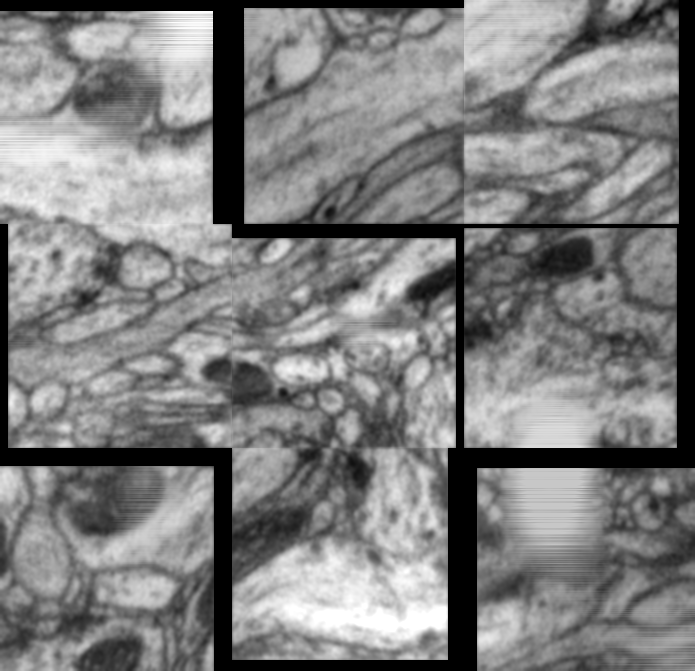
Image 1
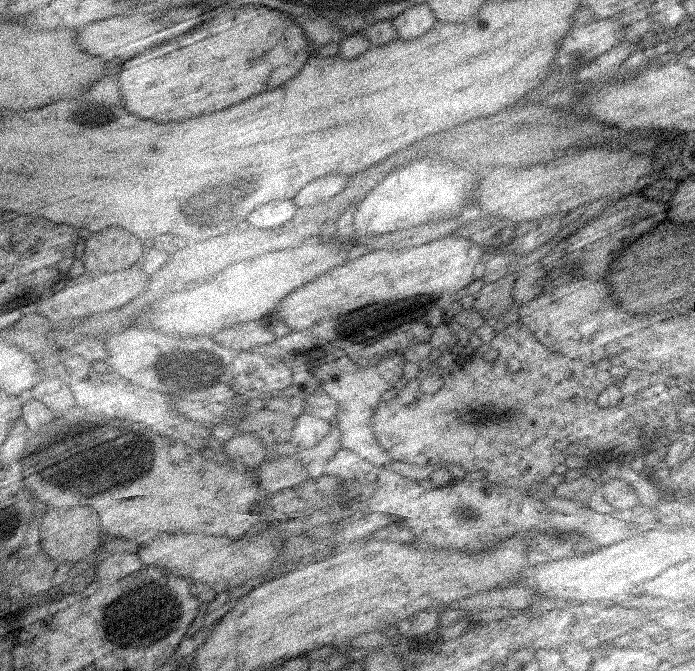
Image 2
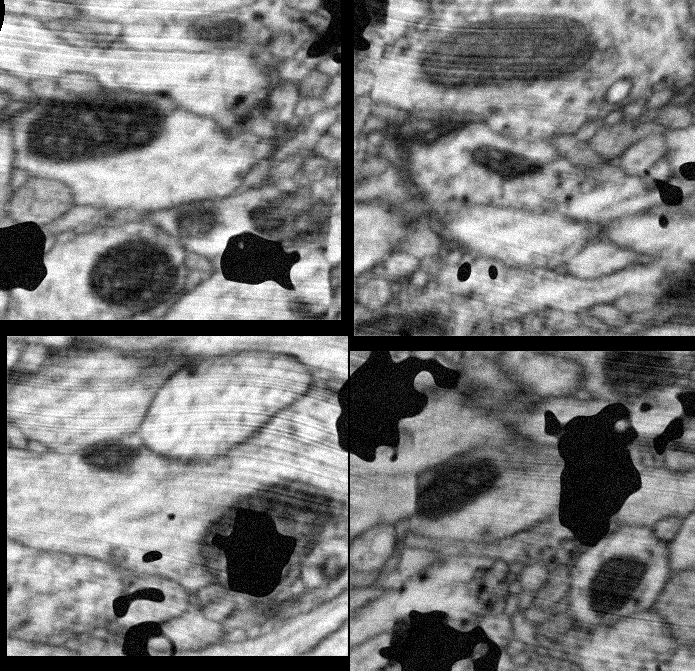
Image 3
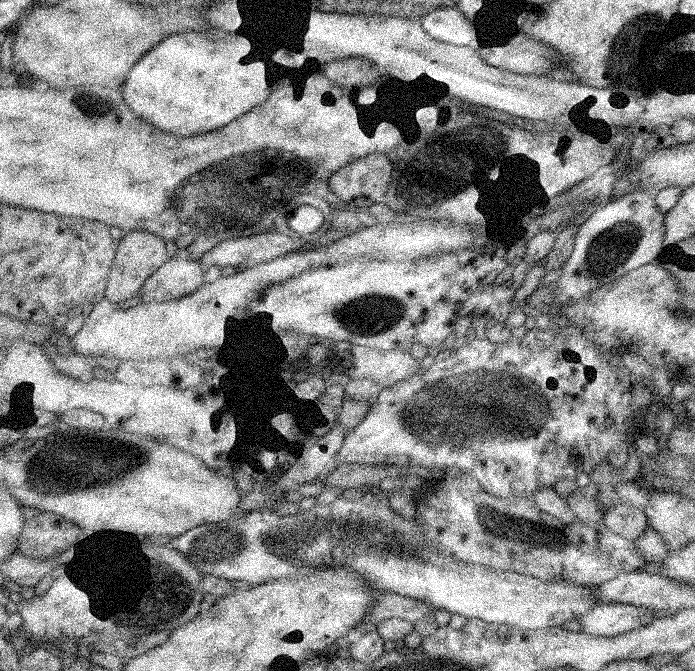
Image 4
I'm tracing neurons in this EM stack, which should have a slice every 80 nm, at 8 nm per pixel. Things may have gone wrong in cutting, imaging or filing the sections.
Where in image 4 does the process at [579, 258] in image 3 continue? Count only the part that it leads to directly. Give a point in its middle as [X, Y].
[607, 619]

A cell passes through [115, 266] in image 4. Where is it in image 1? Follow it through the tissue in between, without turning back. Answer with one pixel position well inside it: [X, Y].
[142, 267]

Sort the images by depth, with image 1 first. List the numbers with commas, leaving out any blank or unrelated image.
1, 2, 3, 4

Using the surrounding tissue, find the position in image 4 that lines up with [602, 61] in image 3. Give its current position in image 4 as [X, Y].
[554, 426]

